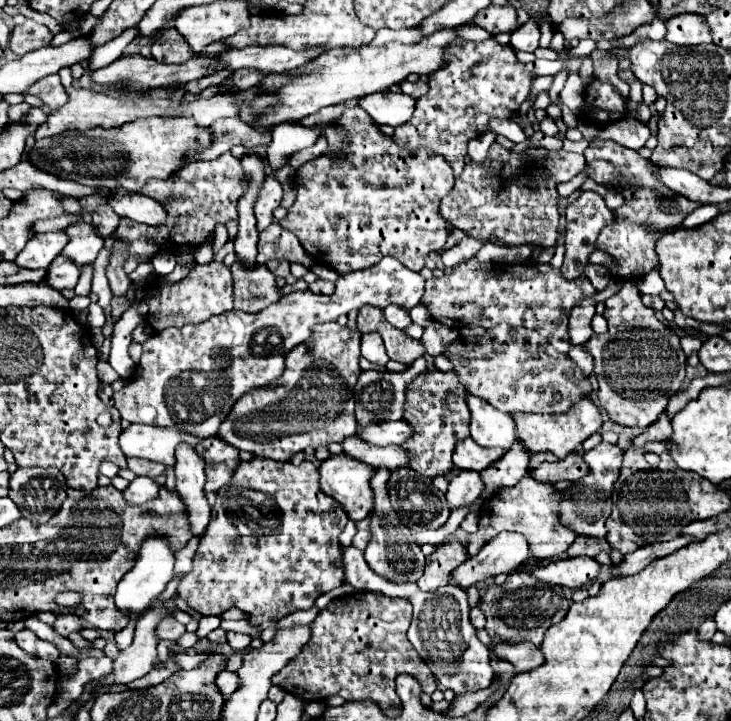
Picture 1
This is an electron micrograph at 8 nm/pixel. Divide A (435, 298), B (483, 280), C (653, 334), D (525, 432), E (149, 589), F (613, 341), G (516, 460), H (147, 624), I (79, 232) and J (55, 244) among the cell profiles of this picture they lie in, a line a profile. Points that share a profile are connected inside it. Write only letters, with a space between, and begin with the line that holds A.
A B
C F
D
E
G
H
I
J

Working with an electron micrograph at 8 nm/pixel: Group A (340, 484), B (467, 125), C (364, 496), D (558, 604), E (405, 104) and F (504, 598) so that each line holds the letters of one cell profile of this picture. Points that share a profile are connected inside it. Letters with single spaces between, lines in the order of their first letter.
A C
B
D F
E

